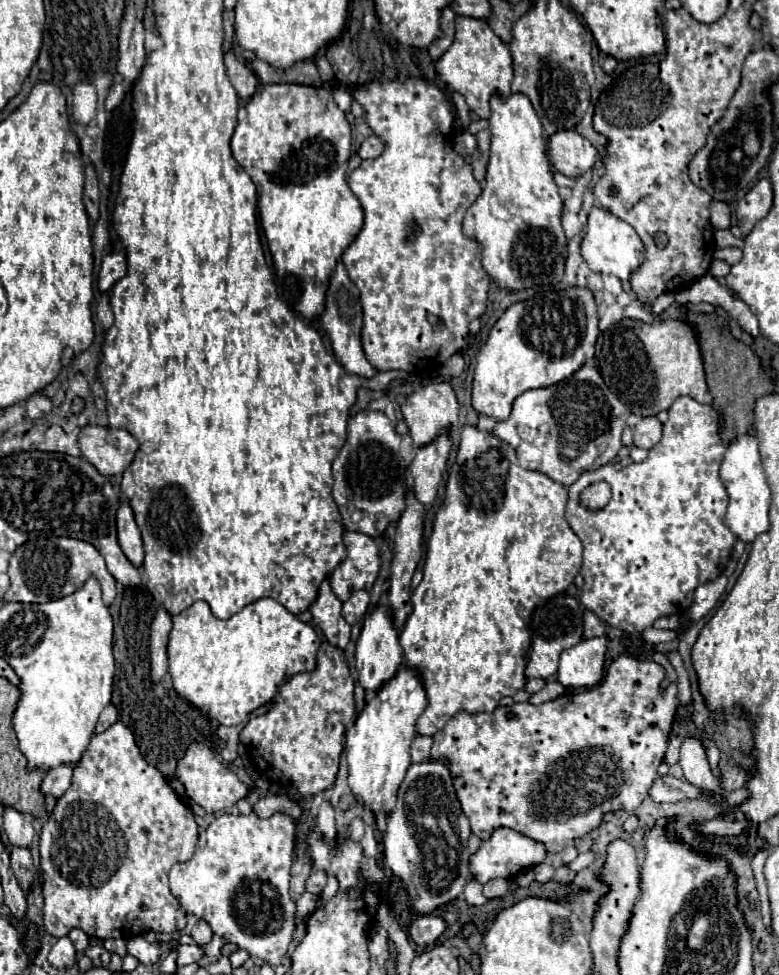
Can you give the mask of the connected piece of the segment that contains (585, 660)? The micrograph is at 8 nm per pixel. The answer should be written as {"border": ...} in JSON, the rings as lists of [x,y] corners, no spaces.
{"border":[[[606,636],[590,638],[564,650],[564,654],[560,656],[558,682],[566,688],[596,686],[604,676],[606,642]]]}

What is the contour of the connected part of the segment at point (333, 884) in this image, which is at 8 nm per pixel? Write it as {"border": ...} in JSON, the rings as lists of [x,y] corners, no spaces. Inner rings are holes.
{"border":[[[330,876],[330,878],[328,878],[328,884],[326,884],[326,888],[324,888],[324,890],[317,895],[317,908],[324,906],[324,902],[328,902],[328,898],[332,898],[336,892],[338,892],[338,880],[336,880],[334,876]]]}

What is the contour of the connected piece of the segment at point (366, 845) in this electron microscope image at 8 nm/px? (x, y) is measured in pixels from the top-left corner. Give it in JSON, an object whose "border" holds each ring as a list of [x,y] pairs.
{"border":[[[366,826],[366,832],[364,832],[362,840],[360,840],[360,846],[362,846],[362,852],[364,852],[366,858],[374,858],[378,854],[378,844],[376,844],[372,826]]]}

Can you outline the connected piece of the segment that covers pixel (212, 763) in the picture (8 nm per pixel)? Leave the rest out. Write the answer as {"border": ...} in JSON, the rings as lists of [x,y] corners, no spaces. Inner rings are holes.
{"border":[[[200,742],[190,744],[190,748],[186,750],[186,756],[178,762],[176,776],[186,786],[186,794],[196,804],[200,804],[208,814],[214,814],[218,810],[234,806],[240,798],[246,798],[248,790],[250,790],[250,786],[246,786],[234,772],[230,772],[226,766],[222,766],[216,760],[214,752],[210,748],[206,748],[204,744],[200,744]]]}

